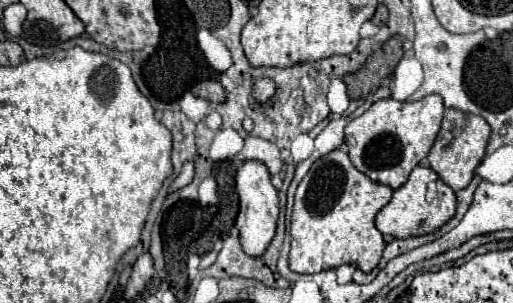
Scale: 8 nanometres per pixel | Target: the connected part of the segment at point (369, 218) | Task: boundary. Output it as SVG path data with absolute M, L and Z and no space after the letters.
M333 150L321 160L317 160L313 168L301 180L297 194L295 194L295 206L293 206L293 216L291 216L289 268L299 274L315 274L315 272L339 268L343 264L353 264L355 268L363 272L371 272L379 264L381 252L385 248L383 236L375 228L375 216L391 200L391 196L393 196L393 190L389 186L377 184L369 180L365 174L361 174L351 164L347 152L343 150Z

